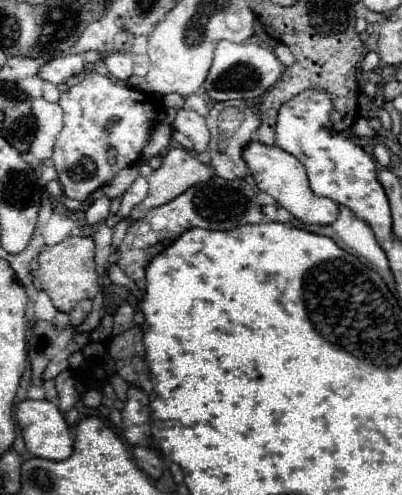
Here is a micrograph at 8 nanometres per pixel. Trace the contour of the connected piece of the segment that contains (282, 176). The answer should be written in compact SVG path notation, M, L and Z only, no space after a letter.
M252 140L244 148L244 162L248 162L248 168L252 170L252 176L258 188L270 194L278 202L278 206L286 208L294 218L306 224L332 224L336 220L338 204L332 202L330 198L320 198L320 196L316 198L316 194L310 190L304 164L292 154L284 152L278 146L266 146L262 142Z

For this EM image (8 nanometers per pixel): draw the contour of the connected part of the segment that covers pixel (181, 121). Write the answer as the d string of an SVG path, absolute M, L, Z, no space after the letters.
M178 110L176 114L176 120L174 120L174 130L186 134L192 142L194 142L194 150L196 152L204 152L208 148L208 140L210 140L210 134L208 134L208 128L206 128L206 122L202 116L198 116L194 110Z

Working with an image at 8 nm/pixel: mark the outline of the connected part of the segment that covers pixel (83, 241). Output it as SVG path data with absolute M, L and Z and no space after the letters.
M72 236L54 246L48 246L38 254L38 268L32 276L42 284L42 290L50 296L52 304L60 312L70 312L76 302L84 298L94 298L98 294L98 274L94 270L94 242L92 238Z

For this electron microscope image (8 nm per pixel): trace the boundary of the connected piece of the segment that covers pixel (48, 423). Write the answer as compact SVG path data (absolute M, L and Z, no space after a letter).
M22 400L20 404L16 404L16 420L22 428L26 448L32 456L46 460L64 460L72 454L72 446L74 446L72 432L62 412L50 400Z

